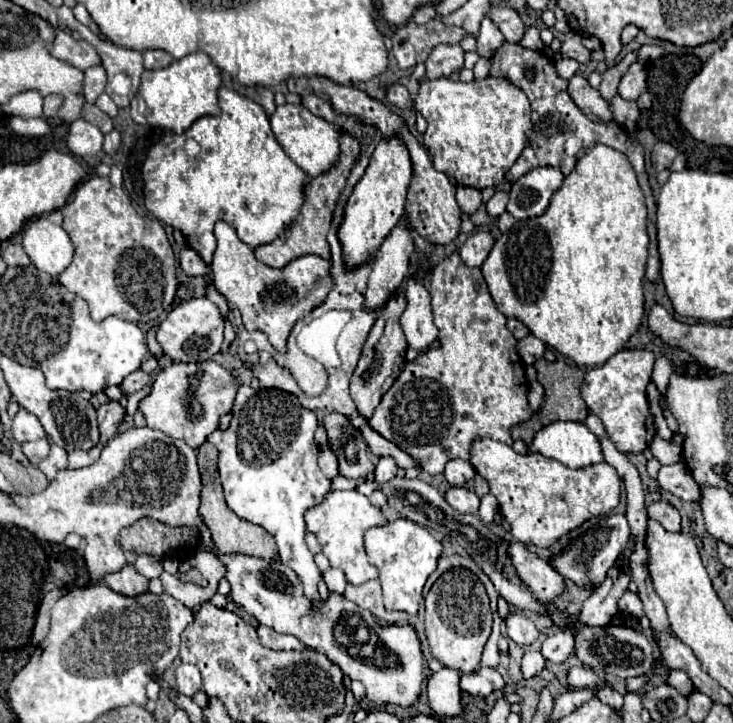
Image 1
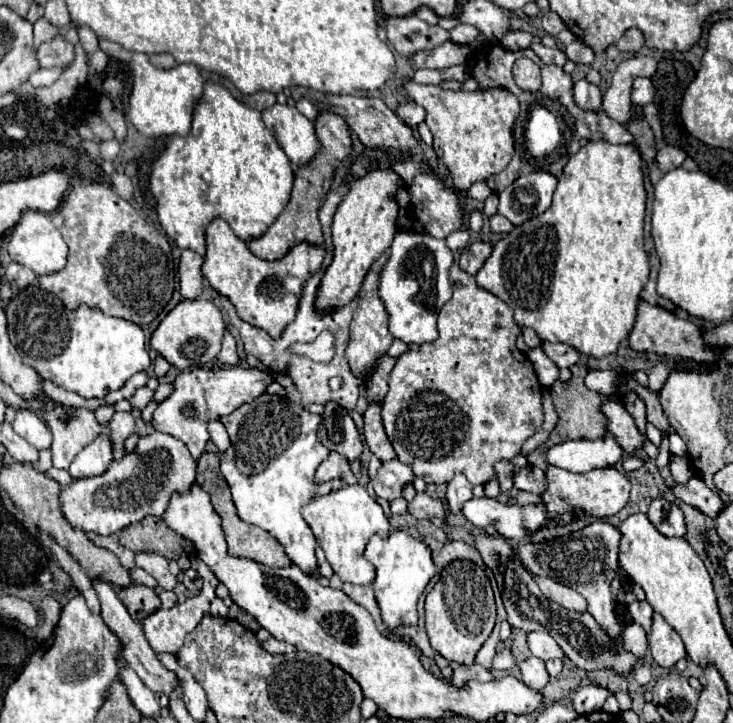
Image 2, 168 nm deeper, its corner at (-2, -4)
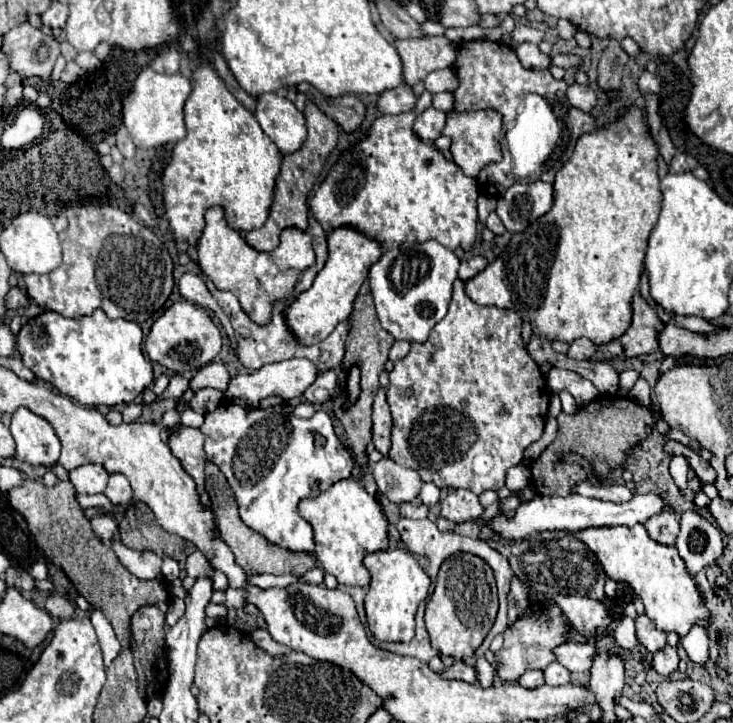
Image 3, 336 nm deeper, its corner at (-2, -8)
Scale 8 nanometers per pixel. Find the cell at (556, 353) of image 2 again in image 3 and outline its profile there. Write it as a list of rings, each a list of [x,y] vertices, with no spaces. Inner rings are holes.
[[[579,338],[579,340],[575,340],[575,342],[569,346],[567,356],[573,358],[573,360],[589,360],[595,350],[597,350],[597,346],[591,344],[591,340]]]

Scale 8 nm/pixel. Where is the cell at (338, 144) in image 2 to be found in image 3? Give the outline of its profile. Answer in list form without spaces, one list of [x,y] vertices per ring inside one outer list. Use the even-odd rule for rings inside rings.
[[[307,102],[305,108],[305,120],[307,120],[307,130],[309,136],[305,140],[305,144],[293,152],[283,156],[283,164],[281,164],[281,174],[277,178],[277,186],[275,186],[275,198],[273,198],[273,206],[271,206],[271,214],[267,218],[267,222],[245,234],[245,240],[249,246],[253,246],[259,252],[271,252],[279,246],[279,236],[285,228],[299,228],[299,230],[307,230],[307,216],[309,216],[309,204],[307,204],[307,196],[311,192],[311,188],[315,186],[329,154],[333,152],[333,148],[337,146],[337,138],[339,138],[339,124],[335,124],[335,120],[331,120],[329,116],[325,116],[313,102]]]

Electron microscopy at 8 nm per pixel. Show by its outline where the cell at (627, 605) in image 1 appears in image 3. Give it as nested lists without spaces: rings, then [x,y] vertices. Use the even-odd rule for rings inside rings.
[[[645,614],[637,616],[635,618],[635,624],[637,624],[637,638],[639,638],[639,642],[651,654],[655,654],[659,648],[663,648],[663,644],[667,644],[667,634],[665,632],[659,632],[655,628],[655,622],[649,616],[645,616]]]

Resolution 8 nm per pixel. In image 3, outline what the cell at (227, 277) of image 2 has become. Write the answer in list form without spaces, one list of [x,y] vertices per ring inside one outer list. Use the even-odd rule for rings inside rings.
[[[215,206],[205,212],[205,230],[197,246],[201,272],[219,288],[233,292],[243,312],[259,326],[271,322],[271,310],[277,300],[291,296],[299,276],[315,264],[313,236],[297,228],[285,228],[281,232],[281,244],[273,252],[257,252],[251,248],[237,230],[229,228],[223,218],[223,208]]]

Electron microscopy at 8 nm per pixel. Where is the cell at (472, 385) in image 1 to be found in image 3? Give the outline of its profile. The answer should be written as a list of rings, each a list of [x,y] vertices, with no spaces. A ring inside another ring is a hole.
[[[459,278],[455,280],[453,300],[449,304],[447,316],[433,326],[427,342],[411,344],[411,352],[403,360],[395,362],[395,368],[391,370],[391,384],[387,388],[387,402],[389,402],[391,414],[393,414],[393,436],[391,436],[393,446],[391,446],[389,458],[393,458],[401,466],[417,470],[423,482],[433,482],[437,488],[467,488],[475,494],[481,494],[483,490],[499,490],[501,486],[505,486],[505,470],[519,464],[523,460],[525,448],[541,438],[543,426],[545,426],[545,416],[547,416],[547,406],[549,406],[549,398],[551,398],[551,390],[545,388],[547,382],[545,382],[537,362],[531,360],[531,356],[527,354],[527,350],[521,344],[521,324],[523,322],[519,320],[519,314],[515,310],[501,310],[495,306],[475,304],[465,294],[465,282]]]

